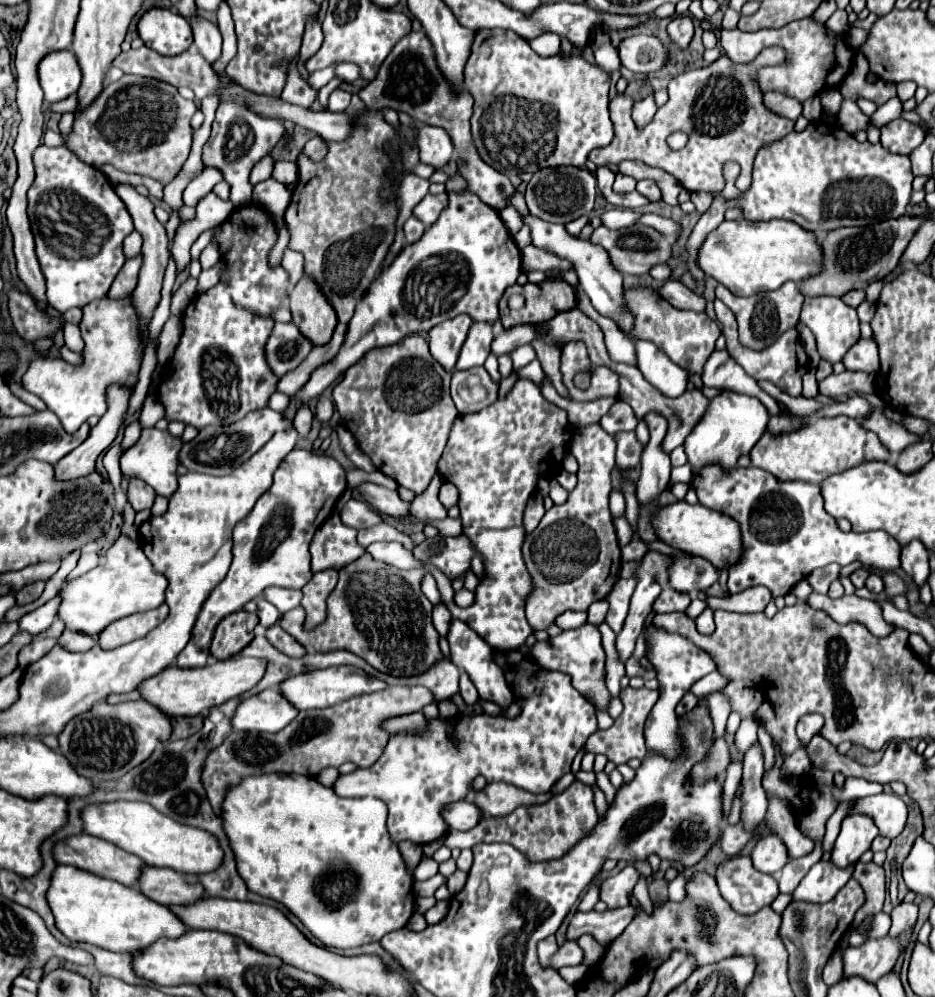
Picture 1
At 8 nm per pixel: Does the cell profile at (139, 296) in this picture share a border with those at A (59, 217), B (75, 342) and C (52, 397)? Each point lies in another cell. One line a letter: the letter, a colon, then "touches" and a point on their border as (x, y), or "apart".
A: touches (124, 205)
B: apart
C: touches (139, 316)

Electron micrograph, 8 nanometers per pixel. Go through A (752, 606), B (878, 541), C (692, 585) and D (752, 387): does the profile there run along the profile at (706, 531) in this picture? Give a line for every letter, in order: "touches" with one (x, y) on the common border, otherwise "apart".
A: apart
B: touches (739, 528)
C: touches (706, 559)
D: apart

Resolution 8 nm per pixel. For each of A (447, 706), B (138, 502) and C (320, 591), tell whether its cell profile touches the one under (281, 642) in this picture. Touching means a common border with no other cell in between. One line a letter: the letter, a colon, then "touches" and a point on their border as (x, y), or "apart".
A: apart
B: apart
C: apart

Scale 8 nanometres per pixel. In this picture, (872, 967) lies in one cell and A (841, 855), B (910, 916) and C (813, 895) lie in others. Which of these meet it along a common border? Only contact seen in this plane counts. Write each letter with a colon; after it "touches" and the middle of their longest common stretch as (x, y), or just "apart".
A: apart
B: touches (902, 934)
C: apart

